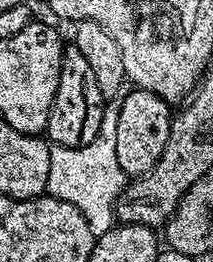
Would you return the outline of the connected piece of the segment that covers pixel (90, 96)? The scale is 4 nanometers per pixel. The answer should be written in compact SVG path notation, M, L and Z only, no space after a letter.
M76 45L66 46L61 52L59 89L55 93L55 101L51 105L51 113L44 130L48 142L58 147L91 145L105 116L106 102L103 93L99 93L95 73L91 70L90 63L84 59L83 53L79 53Z

